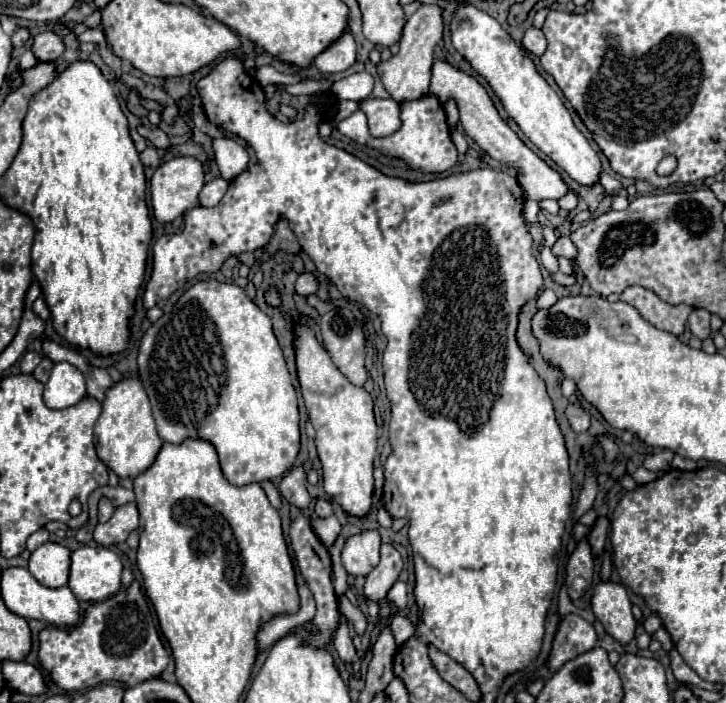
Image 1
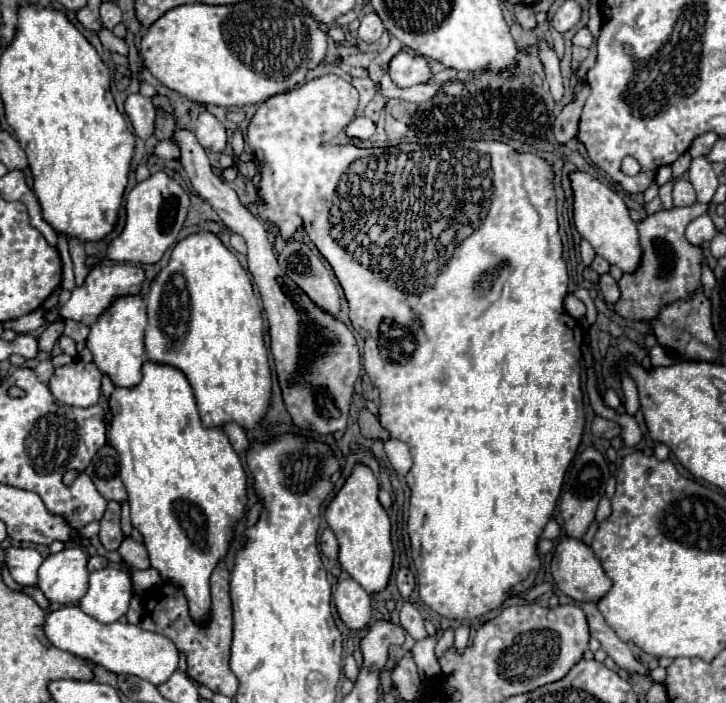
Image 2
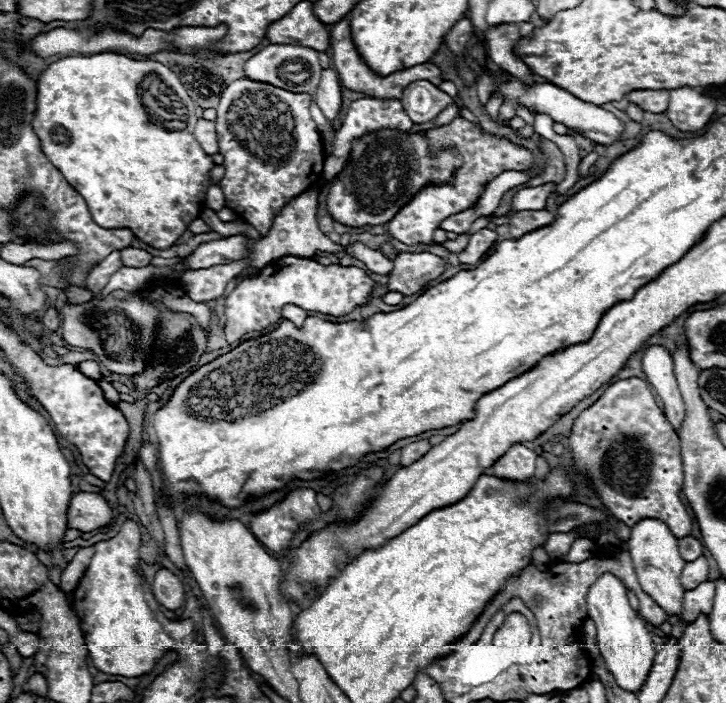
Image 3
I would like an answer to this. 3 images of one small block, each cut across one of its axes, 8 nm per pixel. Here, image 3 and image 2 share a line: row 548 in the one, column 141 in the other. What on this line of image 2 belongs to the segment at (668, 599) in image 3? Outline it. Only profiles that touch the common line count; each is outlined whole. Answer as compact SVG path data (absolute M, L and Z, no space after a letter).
M64 606L62 610L48 612L44 632L48 640L60 650L66 650L84 660L94 660L114 674L138 676L152 682L154 686L164 684L178 670L178 650L166 636L146 632L140 626L128 622L100 624L96 618L86 616L78 606Z

